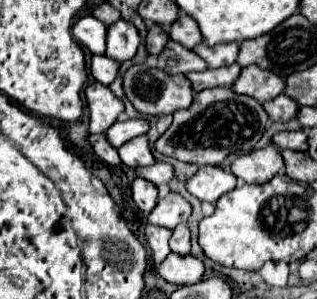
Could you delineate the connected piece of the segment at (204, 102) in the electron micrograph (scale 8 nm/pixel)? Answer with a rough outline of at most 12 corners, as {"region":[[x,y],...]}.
{"region":[[200,91],[156,141],[184,163],[220,165],[264,135],[264,107]]}

